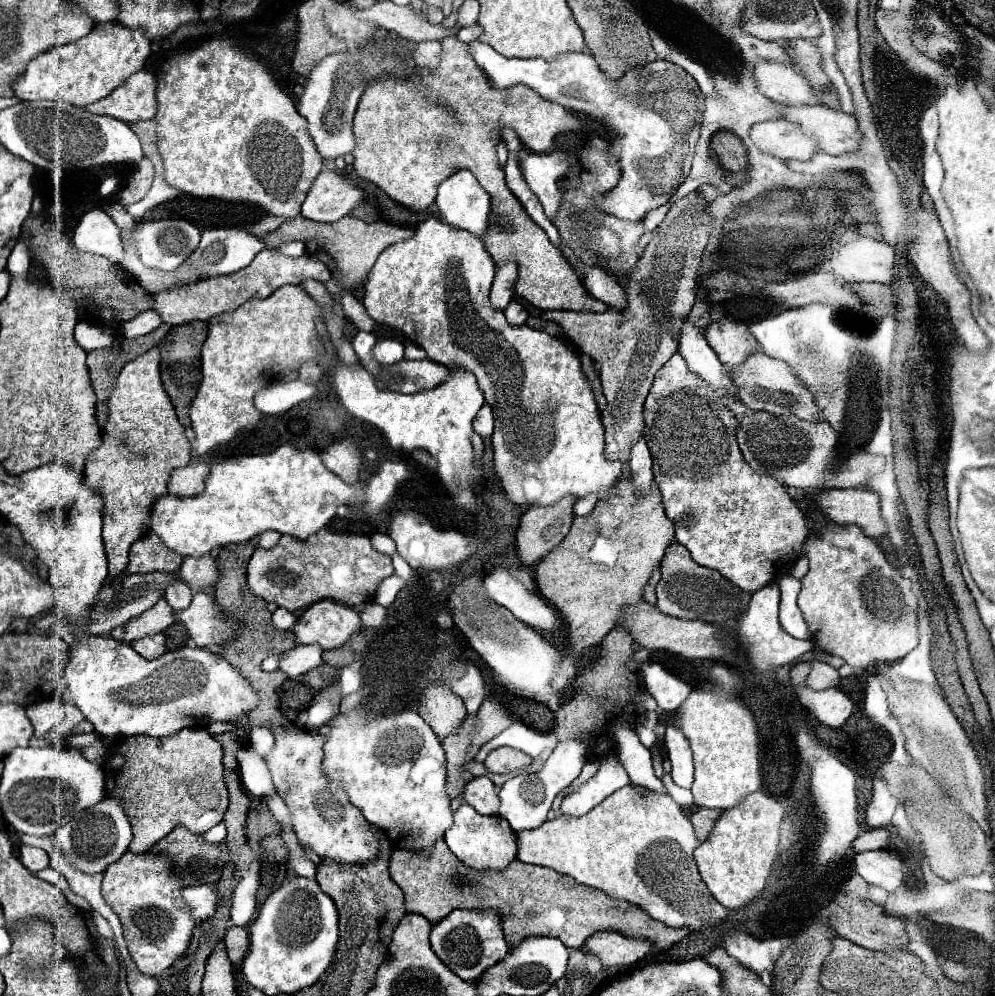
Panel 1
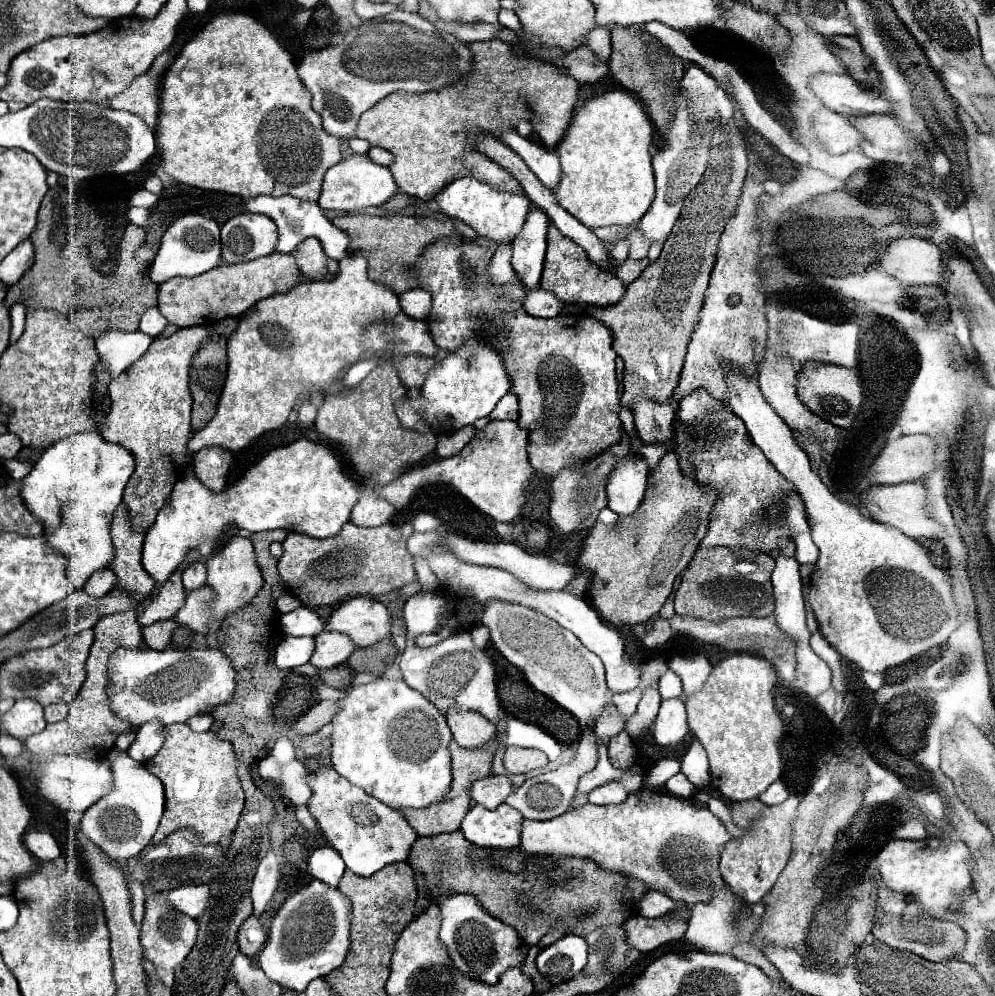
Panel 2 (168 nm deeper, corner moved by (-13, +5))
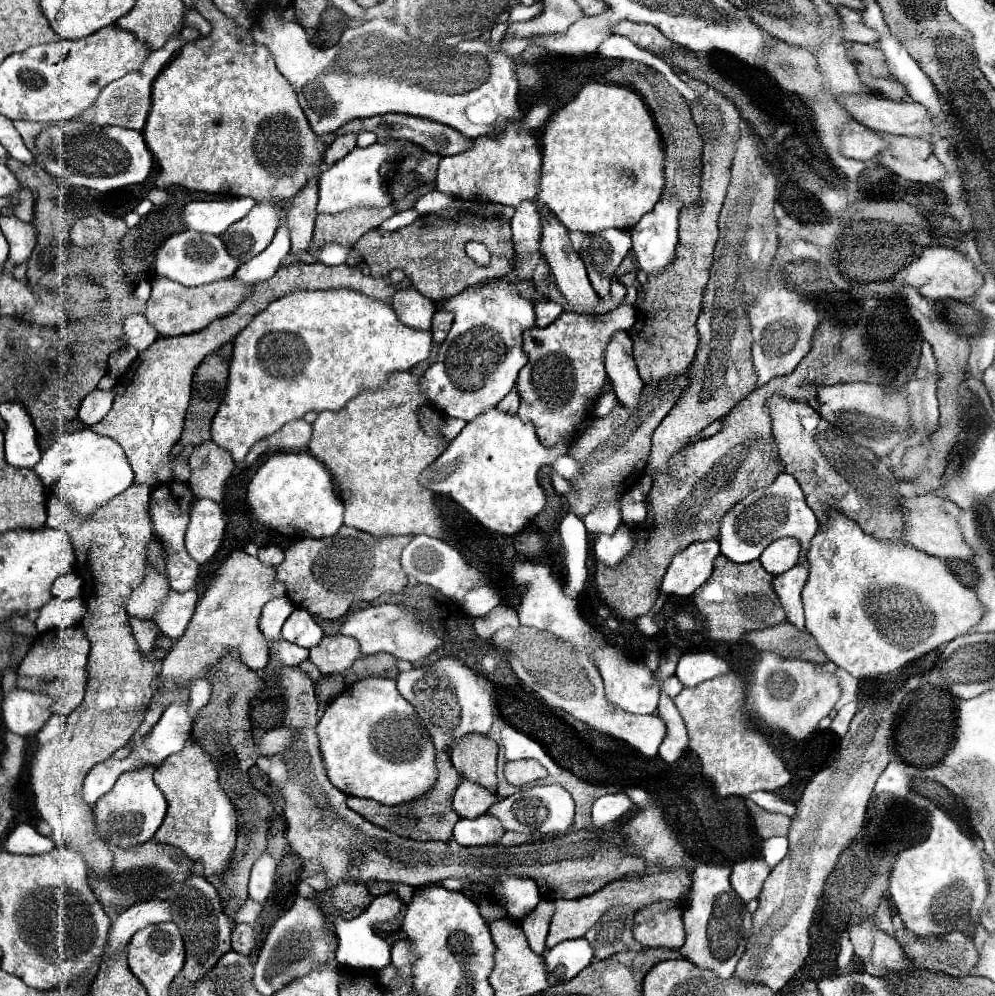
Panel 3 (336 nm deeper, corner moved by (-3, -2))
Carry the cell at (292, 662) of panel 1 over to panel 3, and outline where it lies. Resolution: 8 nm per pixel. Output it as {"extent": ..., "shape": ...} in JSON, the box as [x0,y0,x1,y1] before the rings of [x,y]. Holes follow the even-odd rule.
{"extent":[310,635,360,673],"shape":[[[326,635],[320,645],[310,649],[310,661],[324,673],[344,673],[352,667],[356,659],[360,659],[358,641],[346,635]]]}

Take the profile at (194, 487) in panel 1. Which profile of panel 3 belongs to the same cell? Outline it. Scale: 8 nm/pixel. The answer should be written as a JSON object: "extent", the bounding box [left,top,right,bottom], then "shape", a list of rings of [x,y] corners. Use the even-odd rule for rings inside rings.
{"extent":[188,441,234,503],"shape":[[[204,441],[202,445],[194,447],[192,455],[188,457],[188,465],[192,469],[188,483],[194,487],[194,495],[220,503],[226,481],[234,471],[234,459],[230,451],[218,447],[214,441]]]}

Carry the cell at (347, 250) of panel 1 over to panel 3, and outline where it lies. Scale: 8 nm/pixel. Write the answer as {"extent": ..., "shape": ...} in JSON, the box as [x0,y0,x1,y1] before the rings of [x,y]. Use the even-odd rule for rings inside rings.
{"extent":[354,213,516,301],"shape":[[[466,213],[460,219],[426,215],[426,217],[418,217],[412,225],[392,233],[374,229],[366,233],[354,245],[354,249],[362,253],[364,263],[370,267],[372,275],[388,275],[390,271],[400,269],[406,273],[410,283],[424,297],[432,301],[440,301],[440,299],[444,301],[476,283],[510,275],[514,269],[512,261],[516,255],[508,221],[500,221],[498,217],[492,217],[492,219],[480,217],[480,215],[474,217],[472,213]],[[468,241],[480,241],[488,247],[488,251],[492,253],[492,261],[488,267],[478,265],[466,255],[464,247]]]}

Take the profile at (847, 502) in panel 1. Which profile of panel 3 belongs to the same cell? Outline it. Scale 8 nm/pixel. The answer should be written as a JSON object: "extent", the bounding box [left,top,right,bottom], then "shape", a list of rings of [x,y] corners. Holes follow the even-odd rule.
{"extent":[902,495,974,561],"shape":[[[924,495],[924,497],[904,499],[902,507],[904,507],[904,523],[906,523],[902,539],[910,543],[914,549],[920,549],[932,557],[940,557],[946,561],[972,559],[974,551],[962,537],[962,529],[958,525],[958,517],[962,515],[962,509],[956,503],[936,495]]]}

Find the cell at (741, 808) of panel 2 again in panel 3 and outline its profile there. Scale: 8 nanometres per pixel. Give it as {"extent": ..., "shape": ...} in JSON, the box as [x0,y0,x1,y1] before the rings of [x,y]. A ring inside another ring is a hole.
{"extent":[752,805,792,839],"shape":[[[752,805],[752,817],[754,817],[756,829],[762,839],[770,839],[776,835],[788,835],[788,827],[792,821],[788,815],[770,813],[770,811],[764,811],[764,809]]]}

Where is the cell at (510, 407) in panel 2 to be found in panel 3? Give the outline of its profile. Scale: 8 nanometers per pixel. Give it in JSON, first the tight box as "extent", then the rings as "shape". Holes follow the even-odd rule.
{"extent":[498,389,520,413],"shape":[[[512,389],[500,403],[498,403],[498,409],[500,411],[506,411],[506,413],[516,413],[520,407],[520,393],[518,389]]]}

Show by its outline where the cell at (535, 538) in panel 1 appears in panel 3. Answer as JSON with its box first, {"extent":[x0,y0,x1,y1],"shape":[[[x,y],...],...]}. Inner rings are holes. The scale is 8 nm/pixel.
{"extent":[568,373,690,519],"shape":[[[688,373],[660,379],[658,383],[650,383],[642,389],[640,401],[636,407],[628,409],[622,403],[618,403],[610,411],[610,415],[602,419],[594,419],[590,423],[584,435],[580,435],[580,439],[576,439],[576,443],[568,451],[568,455],[582,465],[582,473],[584,473],[576,481],[572,481],[574,503],[570,505],[574,515],[584,519],[584,515],[590,513],[596,503],[616,501],[638,483],[638,479],[644,475],[644,469],[646,469],[654,429],[678,403],[680,395],[688,385],[690,385]]]}

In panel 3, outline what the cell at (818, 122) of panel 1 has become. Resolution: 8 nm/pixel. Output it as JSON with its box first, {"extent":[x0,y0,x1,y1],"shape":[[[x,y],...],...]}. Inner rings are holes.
{"extent":[880,135,948,183],"shape":[[[886,135],[890,147],[882,151],[880,165],[888,167],[896,175],[916,181],[916,183],[938,183],[948,171],[934,155],[934,147],[926,139],[910,139],[910,137],[894,137]]]}

